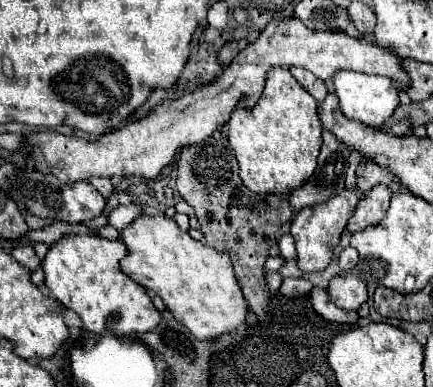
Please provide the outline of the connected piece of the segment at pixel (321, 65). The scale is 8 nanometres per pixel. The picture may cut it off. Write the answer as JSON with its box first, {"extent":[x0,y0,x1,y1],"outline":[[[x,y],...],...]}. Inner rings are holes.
{"extent":[26,18,412,182],"outline":[[[286,18],[280,22],[270,22],[264,32],[260,32],[258,40],[248,44],[246,50],[242,50],[218,78],[208,84],[196,86],[194,92],[188,92],[178,100],[160,102],[146,116],[126,124],[120,130],[108,132],[94,142],[76,136],[62,136],[56,132],[36,132],[26,136],[26,140],[30,146],[30,156],[34,156],[36,160],[36,168],[40,172],[58,176],[58,180],[78,182],[92,176],[112,178],[132,174],[142,178],[156,178],[164,166],[174,162],[176,154],[182,148],[198,144],[212,132],[220,130],[242,98],[246,98],[244,108],[252,108],[258,102],[260,92],[264,90],[270,68],[274,66],[304,68],[322,82],[332,82],[338,70],[380,74],[394,78],[406,92],[412,82],[402,62],[404,60],[396,52],[382,48],[368,38],[352,38],[344,32],[316,32],[306,28],[298,18]]]}

